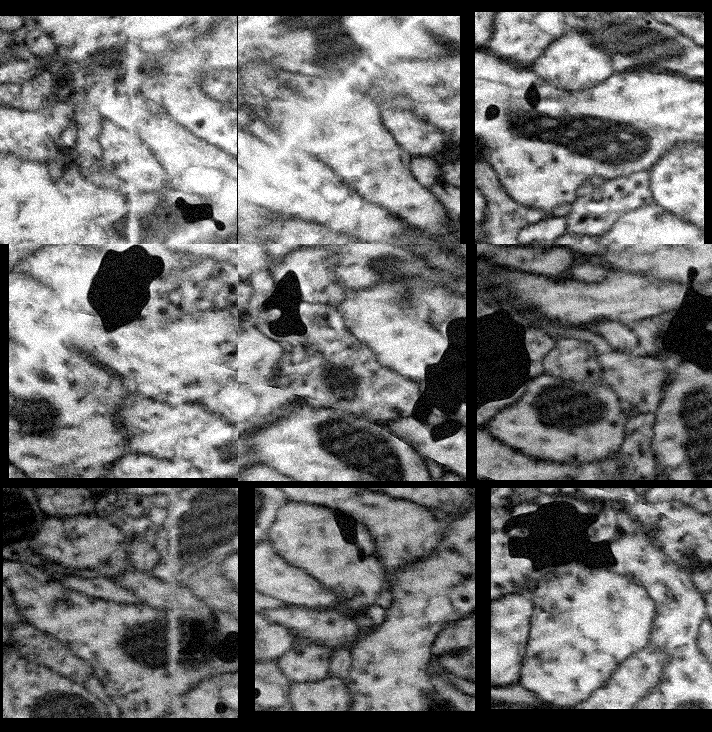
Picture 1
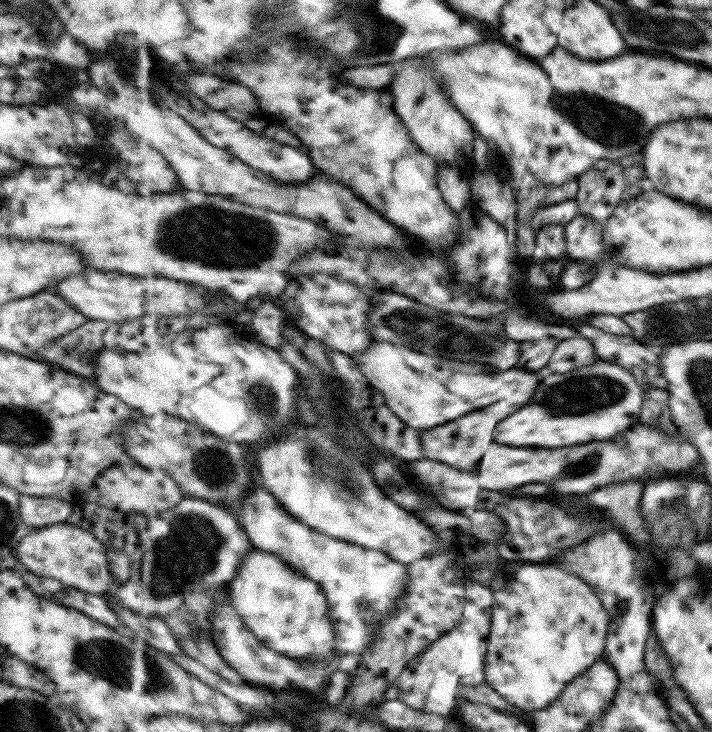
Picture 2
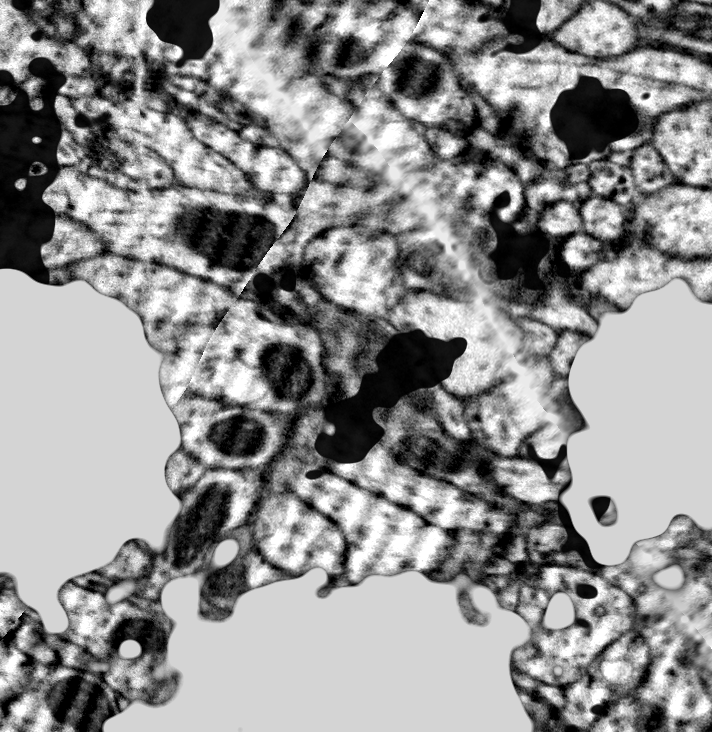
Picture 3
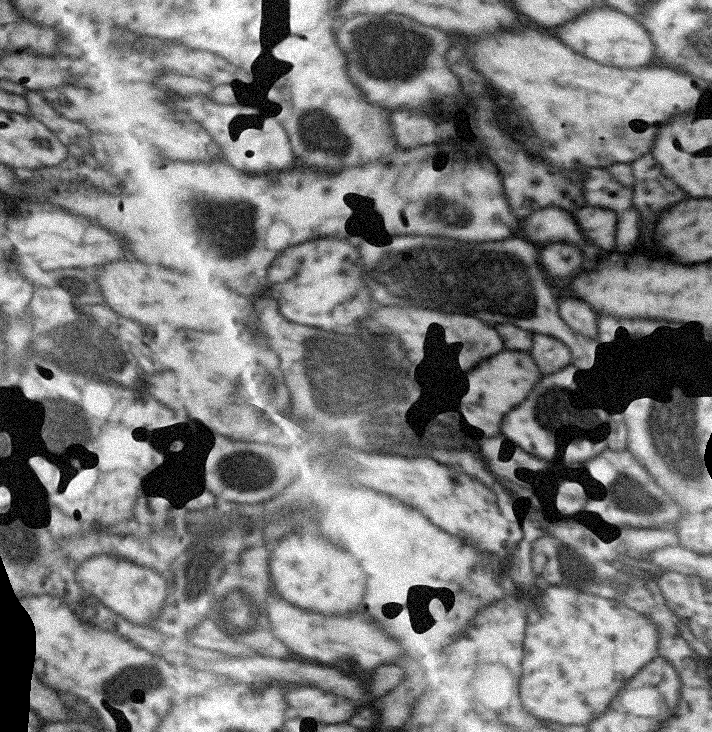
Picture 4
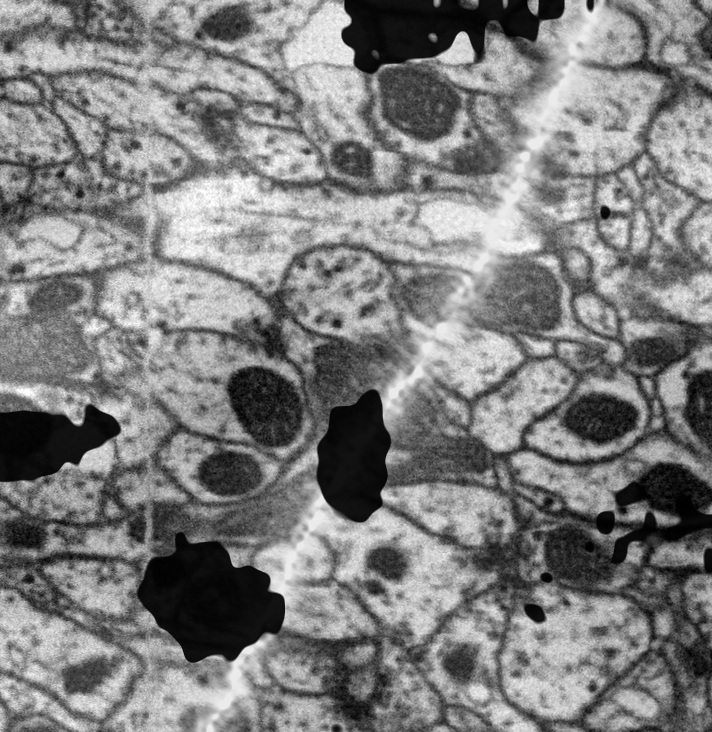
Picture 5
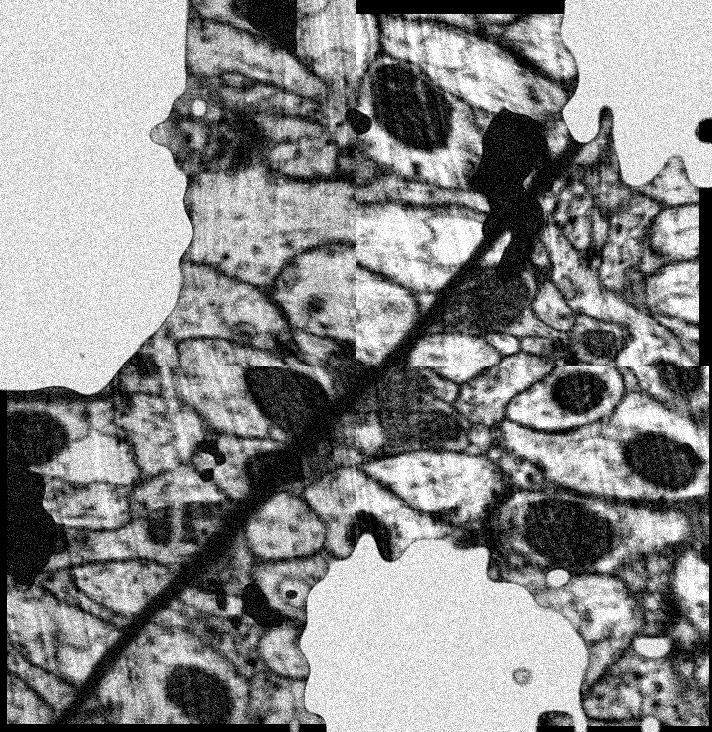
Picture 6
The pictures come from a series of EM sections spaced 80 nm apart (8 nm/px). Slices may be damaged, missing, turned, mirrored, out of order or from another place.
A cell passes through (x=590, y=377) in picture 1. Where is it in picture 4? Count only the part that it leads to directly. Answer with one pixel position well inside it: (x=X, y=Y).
(x=549, y=354)

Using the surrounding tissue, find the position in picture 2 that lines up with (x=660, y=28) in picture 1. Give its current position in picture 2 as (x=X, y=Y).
(x=663, y=12)

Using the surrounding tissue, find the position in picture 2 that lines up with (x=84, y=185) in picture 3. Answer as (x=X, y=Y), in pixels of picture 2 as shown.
(x=84, y=195)

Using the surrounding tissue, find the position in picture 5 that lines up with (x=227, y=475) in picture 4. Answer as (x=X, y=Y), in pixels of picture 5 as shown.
(x=204, y=478)

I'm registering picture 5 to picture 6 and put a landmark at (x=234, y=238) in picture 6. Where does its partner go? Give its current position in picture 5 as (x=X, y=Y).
(x=235, y=238)

